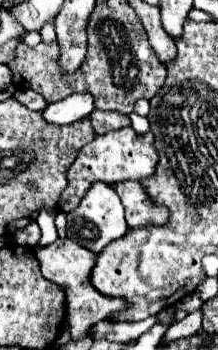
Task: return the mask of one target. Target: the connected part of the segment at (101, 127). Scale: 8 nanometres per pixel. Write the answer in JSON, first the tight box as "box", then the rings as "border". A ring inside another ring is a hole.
{"box":[89,109,131,135],"border":[[[95,109],[89,119],[91,119],[93,129],[95,129],[97,135],[105,135],[109,131],[123,129],[123,127],[129,127],[131,125],[131,121],[129,121],[127,115],[115,113],[115,111],[99,111],[99,109]]]}

